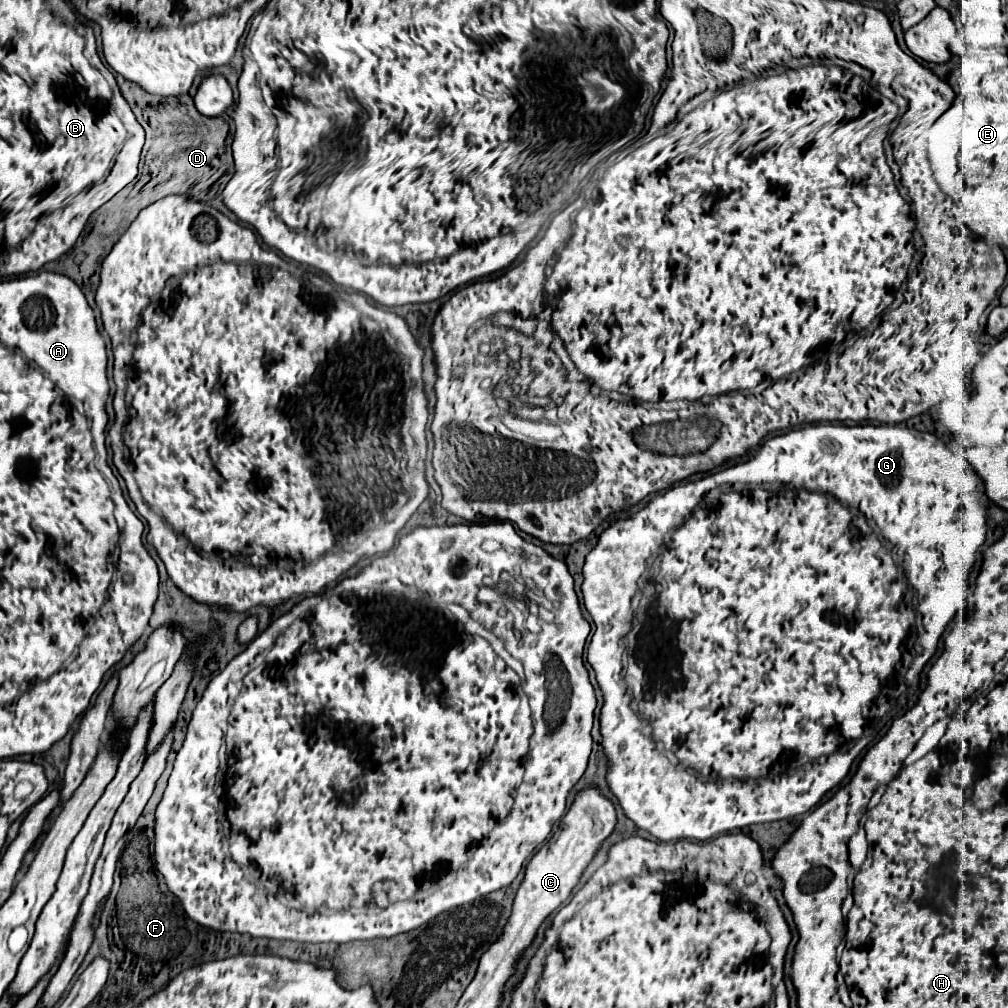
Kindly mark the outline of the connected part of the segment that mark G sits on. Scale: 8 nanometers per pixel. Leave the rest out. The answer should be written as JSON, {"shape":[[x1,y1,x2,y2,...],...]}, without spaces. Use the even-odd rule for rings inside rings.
{"shape":[[820,423,811,424,811,426,803,426,803,428,797,428,797,430,789,430,787,434,779,434,779,436,767,438,767,440,761,444,759,452,753,454,749,460,739,462,739,464,735,464,735,466,731,466,731,468,727,468,727,470,721,470,721,472,717,472,717,474,709,474,709,476,705,476,705,478,701,478,701,480,673,486,673,488,669,488,667,492,657,494,655,498,651,498,651,500,645,504,645,508,641,508,639,512,635,512,633,516,613,520,613,522,609,524,609,528,605,528,605,530,601,532,597,546,587,554,587,560,585,560,585,566,583,566,583,578,585,578,585,580,583,580,581,590,583,590,585,608,587,608,587,612,591,614,593,622,595,622,595,626,597,626,597,630,595,630,595,634,593,634,593,638,591,638,591,646,589,646,587,660,589,660,589,664,593,666,593,670,597,672,597,682,599,682,599,688,601,688,603,698,605,698,605,704,603,704,601,714,599,714,601,736,603,736,603,742,601,742,601,744,603,744,603,752,605,752,605,758,607,758,607,776,605,776,605,778,607,778,609,790,611,790,611,792,615,794,615,798,619,800,619,806,623,808,625,816,627,816,629,820,633,820,633,822,637,824,637,828,647,830,651,836,659,838,661,842,685,840,685,838,687,838,687,840,705,842,705,840,711,840,711,838,715,838,715,836,719,836,719,834,727,834,727,832,731,832,731,830,735,830,735,828,745,828,745,826,751,826,751,824,775,822,775,820,785,820,785,818,793,818,793,816,805,814,805,812,811,810,831,788,835,788,837,784,841,784,843,778,849,774,853,760,855,760,862,750,866,748,866,746,863,747,863,734,865,734,865,730,867,730,869,726,875,726,879,720,881,721,880,723,886,724,890,719,894,718,890,716,890,713,886,716,885,714,891,712,891,710,895,708,895,704,897,704,897,698,903,696,903,694,907,692,905,674,907,674,907,682,909,682,909,694,915,694,915,690,919,688,919,674,921,674,923,666,929,662,929,658,937,652,939,638,943,636,947,624,951,622,954,615,957,616,957,612,966,612,968,610,969,600,967,600,967,596,969,594,969,584,967,584,967,578,969,578,969,572,971,572,971,568,973,568,977,556,983,554,985,542,987,542,985,506,983,506,983,504,987,504,985,486,983,486,981,478,973,472,973,466,965,460,963,452,957,448,957,444,955,444,954,441,948,441,946,444,934,434,917,432,917,430,909,430,909,428,901,428,899,425,867,423,863,424,863,426,860,426,860,424,847,426,843,423],[721,484,757,484,757,488,737,488,737,490,731,488,731,490,725,490,725,492,719,492,719,490,717,490,717,492,713,492,715,496,711,496,711,494,709,494,709,496,703,496,701,502,697,504,697,496,701,496,701,492,705,492,705,488,713,488,713,490,715,490,715,488,721,486],[842,500,843,502,844,500,854,500,853,503,858,510,851,510,849,506,843,506,843,504,841,504],[869,522,875,522,877,528,879,528,879,532,873,530],[645,566,647,566,647,570,649,570,649,574,651,574,651,576,649,576,649,578,651,578,649,582,653,584,653,590,649,592,649,596,643,594,643,598,641,598,641,608,639,608,641,614,639,614,639,612,633,614,633,610,631,610,631,598,633,598,633,594,637,592,637,580,639,580,639,576,645,572],[917,608,921,608,923,614,921,614,919,620,915,622,915,618,917,618],[634,663,636,663,639,668,643,668,643,676,652,679,647,680,641,695,640,693,638,695,638,700,637,693,634,694,628,688,624,678,627,667,632,669,636,668],[656,693,659,693,659,696,663,698,663,700,661,699,659,702,646,702,646,696,654,696],[635,702,637,702,637,708,638,706,645,706,644,708,647,708,647,705,650,706,651,713,648,713,648,717,643,717,647,716,647,713,642,714,639,710,635,710],[659,738,663,738,665,746,669,746,669,748,661,748]]}

